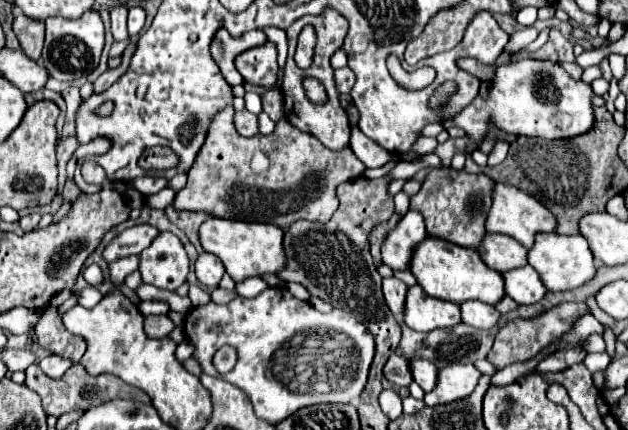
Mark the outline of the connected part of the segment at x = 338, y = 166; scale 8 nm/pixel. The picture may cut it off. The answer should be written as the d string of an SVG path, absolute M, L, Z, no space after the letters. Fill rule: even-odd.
M227 107L219 115L213 117L205 145L201 147L191 171L187 185L177 191L173 207L177 211L203 211L207 215L215 215L221 219L239 219L239 221L257 221L257 223L271 223L287 229L297 219L307 221L321 221L327 223L335 213L339 201L335 197L335 189L339 183L351 181L361 175L365 165L353 155L351 149L331 151L319 143L313 135L307 135L293 127L287 119L277 121L277 129L273 135L255 135L255 137L241 137L233 125L233 107ZM261 151L267 157L267 167L263 171L253 169L253 157Z

